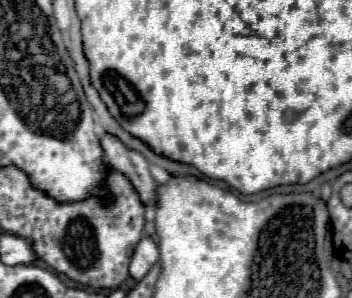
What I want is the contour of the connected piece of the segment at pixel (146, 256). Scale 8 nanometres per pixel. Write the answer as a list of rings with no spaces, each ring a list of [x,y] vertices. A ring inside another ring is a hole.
[[[145,236],[135,246],[135,252],[133,252],[133,258],[131,258],[131,266],[129,266],[129,274],[135,280],[141,280],[157,260],[159,260],[157,244],[153,242],[153,238]]]

